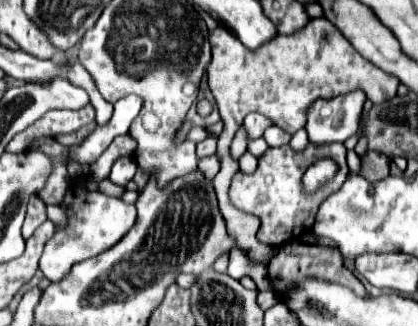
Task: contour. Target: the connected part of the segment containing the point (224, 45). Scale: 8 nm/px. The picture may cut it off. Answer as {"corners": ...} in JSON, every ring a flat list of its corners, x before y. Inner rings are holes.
{"corners":[[311,18,295,34,277,34,257,50,245,48,227,26,217,26,211,32,209,42,213,48,213,58,207,66,209,88,215,96,219,114,225,124,217,140,215,154,221,162,221,170,213,178,213,188,217,192,221,214,227,222,227,232,237,238,237,246,247,250,253,260,263,262,269,260,271,254,275,254,275,248,257,242,255,234,259,228,259,218,235,208,229,202,227,194,231,178,239,170,239,164,231,158,229,146,235,132,243,124,243,118,251,112,259,112,275,122,275,126,283,128,289,134,295,134,297,130,304,128,305,110,313,100,331,99,359,88,373,104,381,104,397,94,399,80,359,56,351,42,347,42,347,38,343,38,343,34,339,34,339,30,335,30,335,26,327,22,327,18]]}

